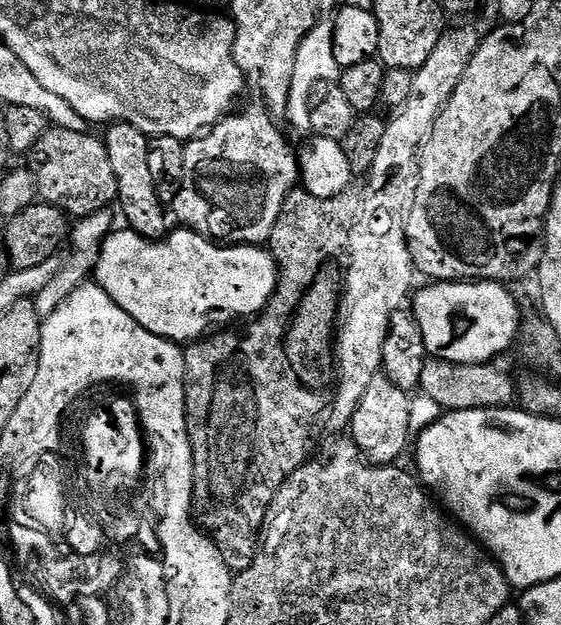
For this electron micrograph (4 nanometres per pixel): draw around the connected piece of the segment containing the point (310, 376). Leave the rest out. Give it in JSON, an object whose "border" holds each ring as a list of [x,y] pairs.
{"border":[[[295,188],[286,198],[284,208],[276,220],[268,249],[278,266],[278,289],[262,309],[262,313],[249,319],[237,328],[223,328],[185,347],[186,356],[186,437],[190,440],[190,454],[194,458],[194,496],[192,513],[197,525],[214,539],[218,550],[224,556],[224,564],[232,572],[247,570],[258,552],[260,535],[266,524],[266,514],[270,510],[276,492],[297,470],[306,465],[310,454],[310,429],[318,417],[327,413],[336,389],[336,323],[340,317],[340,295],[344,290],[344,255],[350,245],[350,229],[358,216],[360,194],[351,188],[331,198],[317,198],[305,188]]]}

